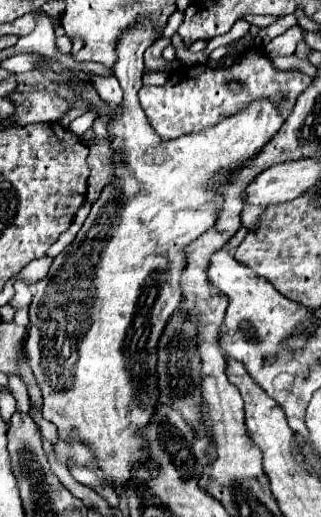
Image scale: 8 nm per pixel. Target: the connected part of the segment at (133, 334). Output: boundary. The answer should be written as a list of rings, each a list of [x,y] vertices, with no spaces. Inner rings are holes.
[[[138,19],[130,31],[122,33],[118,43],[118,63],[114,67],[114,73],[124,89],[124,107],[118,113],[114,113],[110,107],[104,109],[108,103],[96,95],[96,89],[91,84],[66,83],[80,93],[88,105],[94,103],[94,111],[98,111],[98,115],[104,115],[106,111],[108,131],[114,135],[112,149],[116,181],[112,187],[106,187],[102,197],[92,205],[90,215],[86,217],[76,239],[52,261],[48,277],[36,283],[36,295],[30,303],[30,325],[24,341],[30,369],[44,397],[44,419],[58,427],[58,435],[64,441],[80,441],[92,449],[98,469],[104,471],[104,481],[112,485],[118,495],[124,495],[126,485],[130,483],[138,465],[148,465],[152,475],[158,475],[156,463],[144,453],[146,437],[142,431],[150,425],[160,397],[156,345],[170,315],[182,301],[180,277],[186,265],[182,249],[214,225],[218,209],[222,207],[222,197],[214,195],[214,191],[206,189],[204,185],[216,173],[238,169],[242,163],[246,163],[268,143],[268,139],[278,133],[284,123],[284,117],[270,99],[254,99],[242,111],[226,117],[214,127],[174,141],[162,141],[148,125],[138,103],[138,91],[144,75],[144,51],[152,41],[154,27],[150,27],[150,21],[146,19]],[[118,185],[122,185],[120,207]]]

